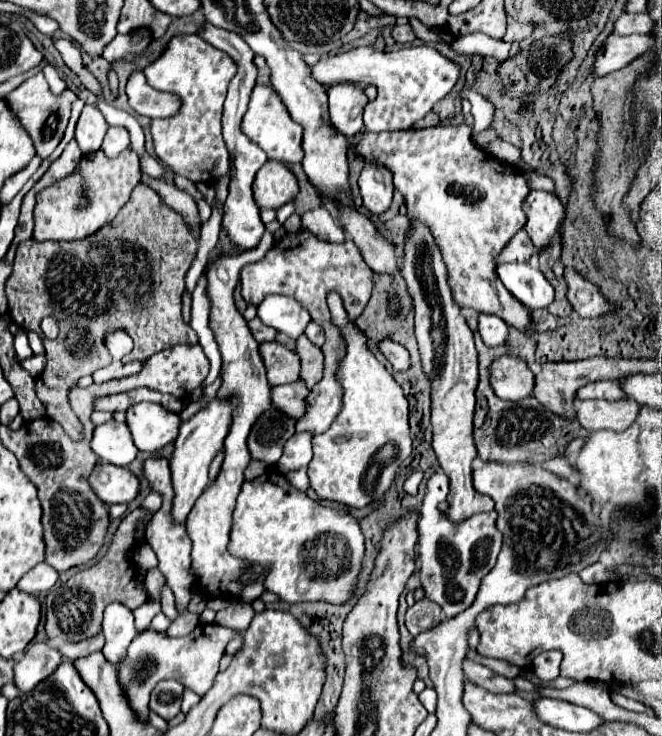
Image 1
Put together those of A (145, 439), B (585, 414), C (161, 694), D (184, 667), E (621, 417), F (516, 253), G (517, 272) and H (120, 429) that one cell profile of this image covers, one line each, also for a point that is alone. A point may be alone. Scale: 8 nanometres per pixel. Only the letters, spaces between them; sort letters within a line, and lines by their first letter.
A
B E
C
D
F
G
H

